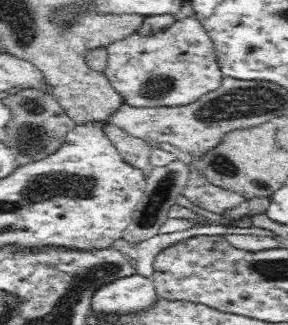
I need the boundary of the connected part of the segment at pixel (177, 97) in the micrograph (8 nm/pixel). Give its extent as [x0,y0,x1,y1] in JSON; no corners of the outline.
[103,16,224,106]

